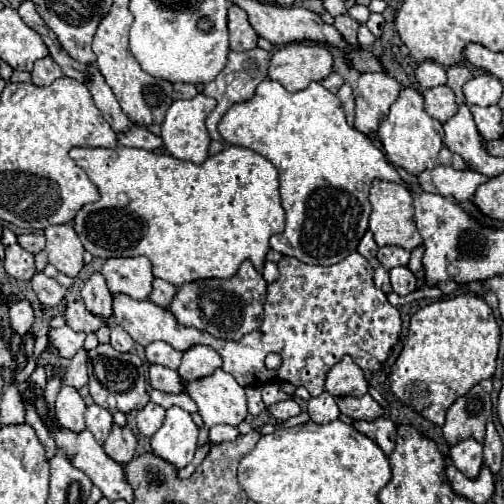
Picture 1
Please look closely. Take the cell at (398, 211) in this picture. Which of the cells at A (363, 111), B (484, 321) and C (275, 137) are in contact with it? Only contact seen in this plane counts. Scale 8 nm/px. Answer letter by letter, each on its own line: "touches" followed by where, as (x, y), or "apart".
A: apart
B: apart
C: touches (386, 181)

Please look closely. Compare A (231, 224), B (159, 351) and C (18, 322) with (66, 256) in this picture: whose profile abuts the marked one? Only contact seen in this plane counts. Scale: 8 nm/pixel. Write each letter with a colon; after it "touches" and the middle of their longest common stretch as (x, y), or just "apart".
A: touches (78, 237)
B: apart
C: apart

